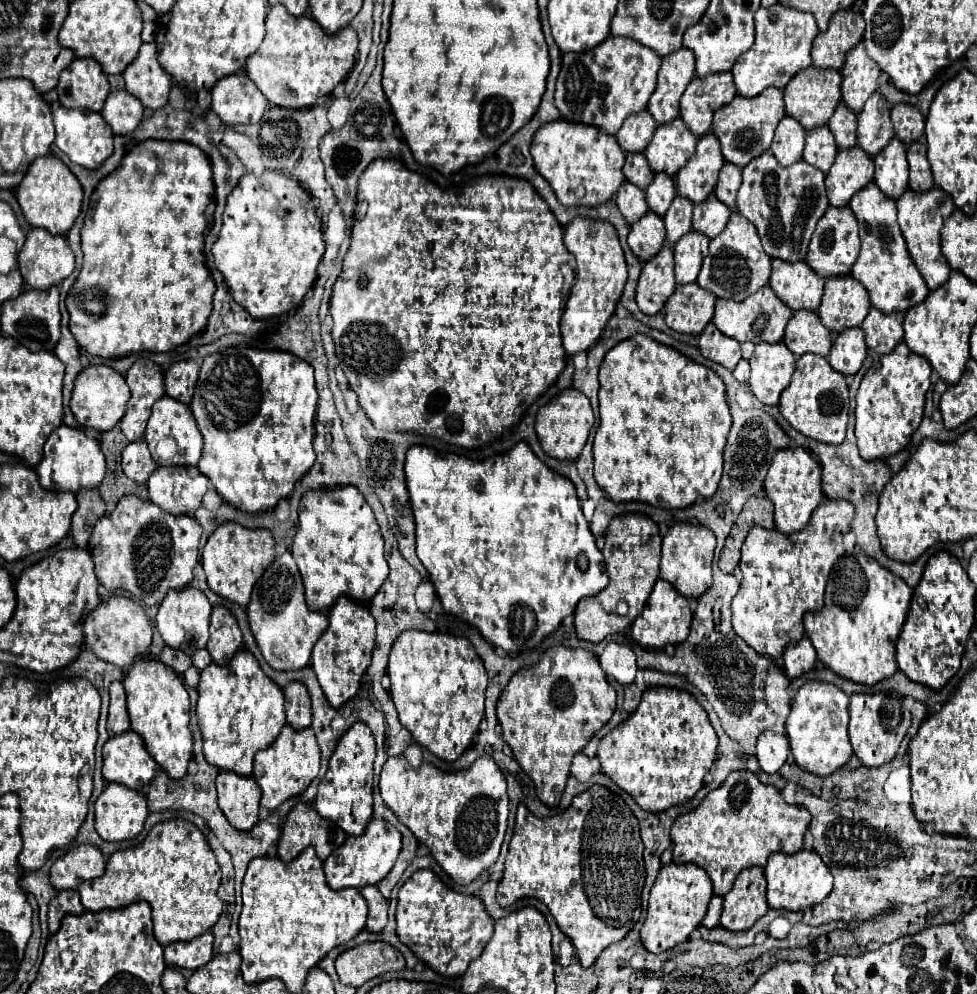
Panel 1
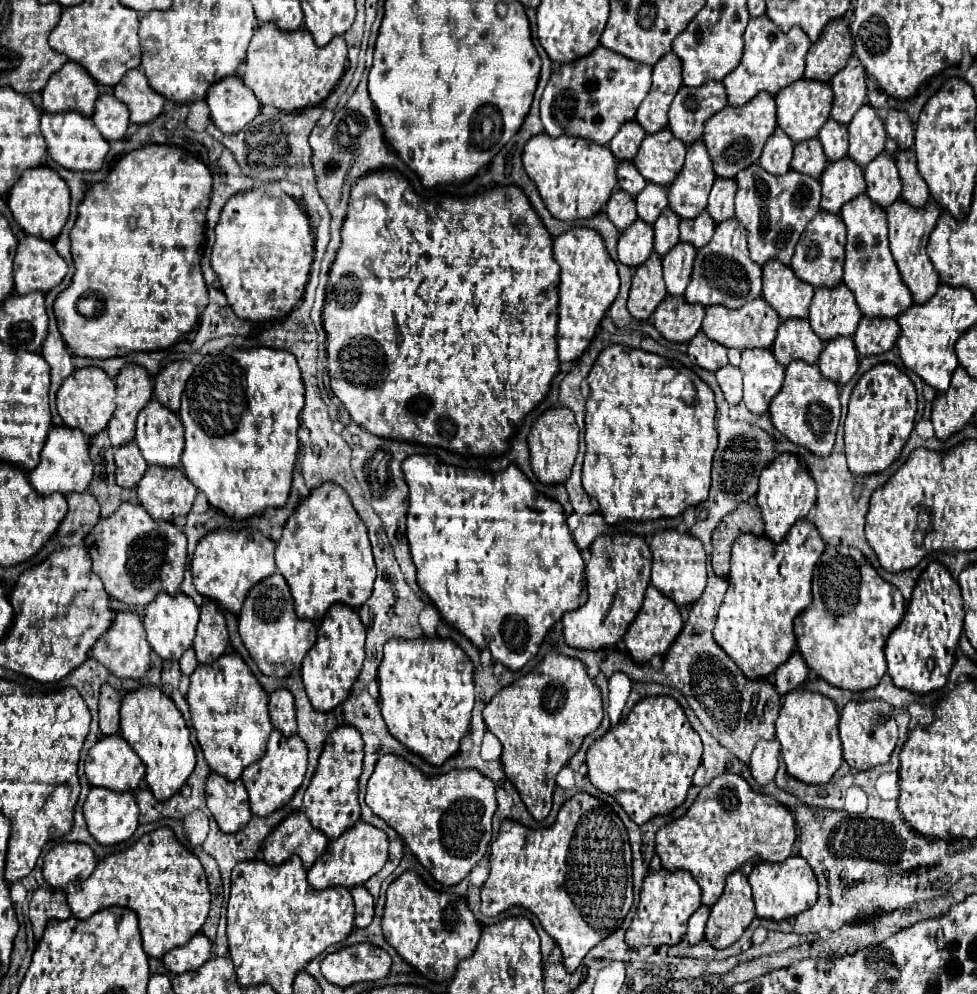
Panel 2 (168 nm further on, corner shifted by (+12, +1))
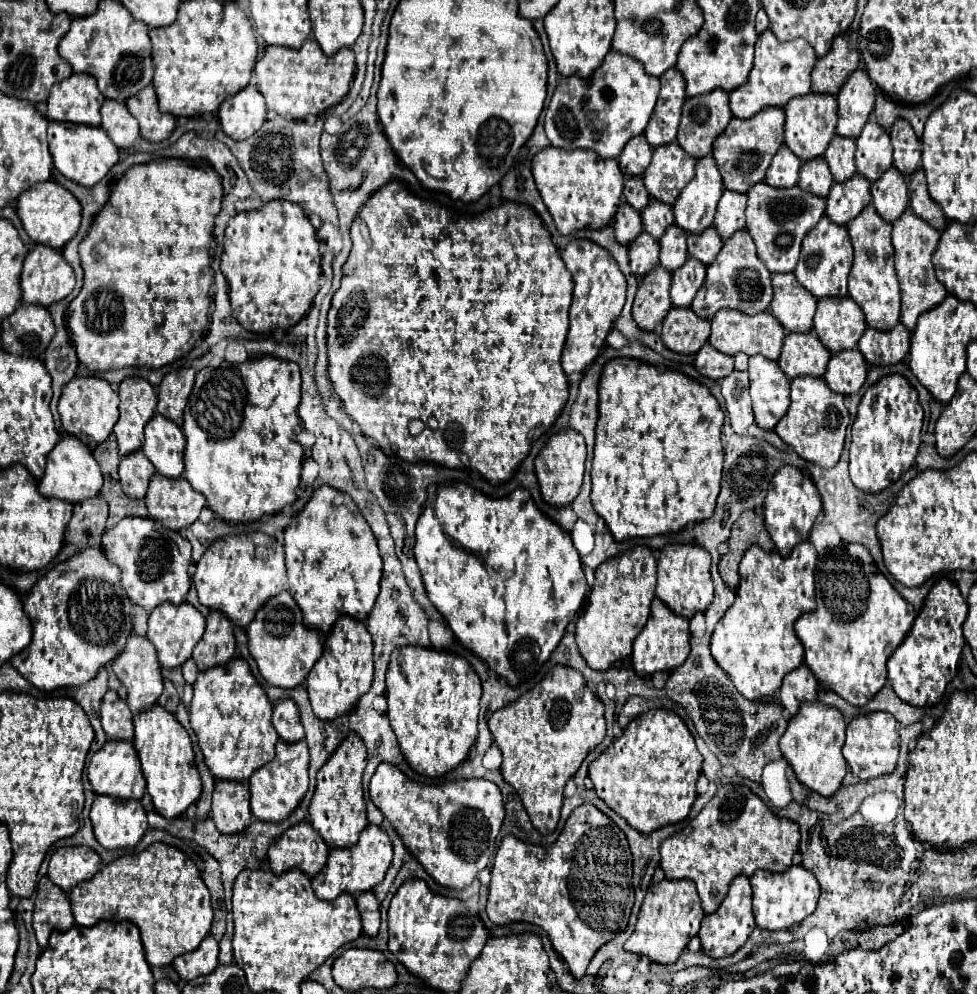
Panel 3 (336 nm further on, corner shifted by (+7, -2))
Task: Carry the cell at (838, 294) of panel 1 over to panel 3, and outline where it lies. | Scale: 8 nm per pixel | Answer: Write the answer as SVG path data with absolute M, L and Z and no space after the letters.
M825 297L817 303L813 329L821 343L831 353L837 353L857 347L859 337L867 329L867 321L851 297Z

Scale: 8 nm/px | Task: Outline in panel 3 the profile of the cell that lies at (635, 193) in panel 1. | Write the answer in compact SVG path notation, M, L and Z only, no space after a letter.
M623 203L615 215L615 237L621 245L629 245L629 241L633 241L641 231L643 231L643 223L641 223L641 215L637 209L629 207L627 203Z

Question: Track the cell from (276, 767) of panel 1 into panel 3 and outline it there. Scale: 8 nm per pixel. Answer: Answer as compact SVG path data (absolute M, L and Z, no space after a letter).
M279 741L275 759L265 763L261 769L257 769L249 777L253 817L259 821L283 821L283 819L287 819L287 815L301 803L303 795L307 793L307 787L309 787L307 769L309 769L307 743L305 741L297 741L297 743Z

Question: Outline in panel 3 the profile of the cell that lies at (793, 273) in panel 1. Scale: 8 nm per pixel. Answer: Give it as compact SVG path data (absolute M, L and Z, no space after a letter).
M793 273L773 275L773 301L769 305L771 315L785 327L785 331L809 331L813 327L813 315L817 299L797 283Z

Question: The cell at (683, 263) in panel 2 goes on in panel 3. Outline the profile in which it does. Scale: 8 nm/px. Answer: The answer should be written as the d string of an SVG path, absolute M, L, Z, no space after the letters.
M689 257L685 265L671 273L671 301L675 307L689 307L697 289L703 285L705 279L705 265L697 263L697 259Z

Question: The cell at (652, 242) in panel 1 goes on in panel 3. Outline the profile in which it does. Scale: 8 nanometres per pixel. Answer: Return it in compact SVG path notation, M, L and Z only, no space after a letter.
M643 231L627 247L629 247L629 265L633 275L643 277L659 263L659 243L657 239L649 237L647 231Z

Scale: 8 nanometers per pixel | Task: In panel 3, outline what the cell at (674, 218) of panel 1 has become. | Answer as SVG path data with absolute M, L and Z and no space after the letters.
M669 225L665 235L659 239L661 245L661 265L667 267L667 271L679 269L687 259L687 245L685 245L687 233L681 231L677 225Z

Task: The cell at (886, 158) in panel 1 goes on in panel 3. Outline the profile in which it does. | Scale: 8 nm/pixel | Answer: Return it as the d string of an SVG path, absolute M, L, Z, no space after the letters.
M891 165L877 181L871 183L871 195L877 213L889 223L895 221L909 205L909 189L905 175L901 175L897 167Z

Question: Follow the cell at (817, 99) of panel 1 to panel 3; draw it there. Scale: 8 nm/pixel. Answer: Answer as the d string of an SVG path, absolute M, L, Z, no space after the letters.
M809 93L799 99L791 99L785 105L785 145L803 161L819 157L825 153L837 125L837 99L827 93Z

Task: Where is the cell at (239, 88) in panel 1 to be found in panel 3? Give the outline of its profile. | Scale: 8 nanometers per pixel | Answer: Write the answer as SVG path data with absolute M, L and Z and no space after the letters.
M247 85L239 93L225 99L217 111L221 129L235 141L251 137L267 119L265 99L257 87Z

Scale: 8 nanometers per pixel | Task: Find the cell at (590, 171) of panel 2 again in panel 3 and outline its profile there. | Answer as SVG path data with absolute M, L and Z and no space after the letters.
M545 147L541 149L535 157L533 157L533 165L531 165L537 189L543 197L543 203L547 205L549 213L553 215L555 227L559 233L569 235L577 229L599 229L611 223L611 219L615 217L619 205L621 205L621 195L623 195L623 173L617 167L617 159L601 159L595 151L585 151L585 149L573 149L573 151L565 151L559 147Z

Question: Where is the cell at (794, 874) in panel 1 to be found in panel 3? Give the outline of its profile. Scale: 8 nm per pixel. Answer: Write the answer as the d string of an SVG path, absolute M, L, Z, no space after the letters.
M791 865L785 873L755 871L749 879L753 887L753 913L759 929L789 929L801 923L817 907L819 883L815 875L801 865Z

